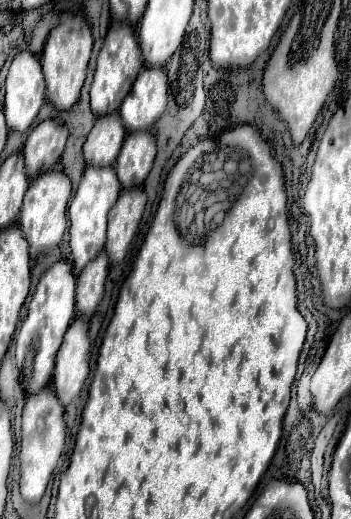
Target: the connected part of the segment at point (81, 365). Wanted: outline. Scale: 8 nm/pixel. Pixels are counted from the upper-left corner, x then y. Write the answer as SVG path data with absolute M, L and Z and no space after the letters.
M74 319L56 355L56 367L52 375L54 391L62 405L68 405L82 391L82 385L90 373L88 351L88 319Z

